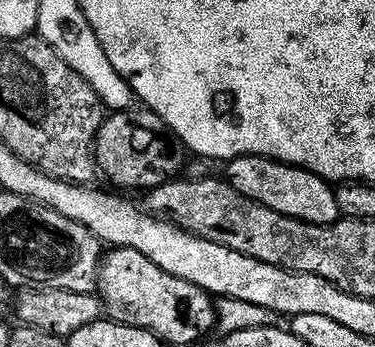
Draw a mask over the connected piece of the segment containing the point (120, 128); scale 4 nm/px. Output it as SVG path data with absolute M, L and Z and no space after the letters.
M144 105L138 108L138 111L109 111L102 118L93 142L93 157L97 161L98 172L102 176L105 174L117 189L152 189L176 180L177 170L184 165L185 155L187 156L185 144L178 140L170 127L154 111Z

